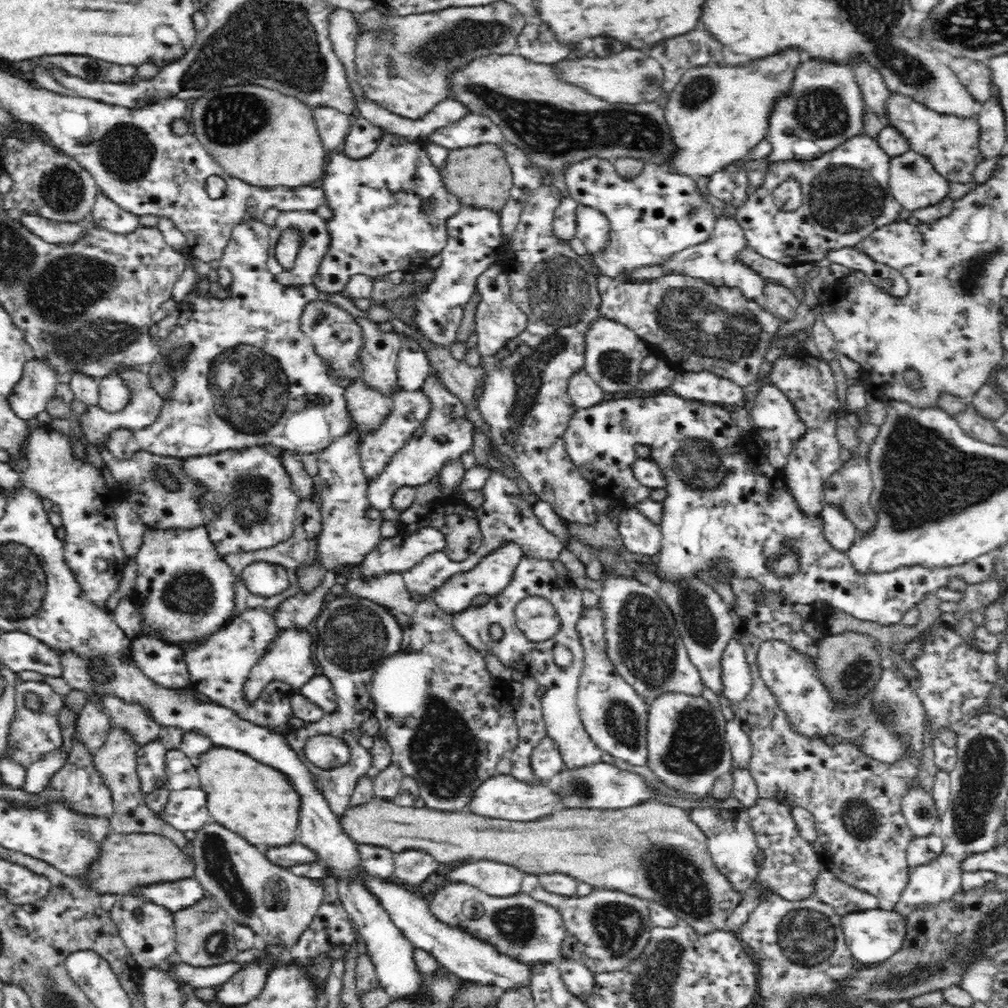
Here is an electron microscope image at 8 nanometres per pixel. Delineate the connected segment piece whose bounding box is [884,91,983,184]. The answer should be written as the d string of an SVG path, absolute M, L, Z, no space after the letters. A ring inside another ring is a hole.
M889 91L884 100L884 119L895 128L907 142L910 150L927 157L935 172L950 182L971 182L975 167L983 158L978 152L978 123L976 119L958 119L940 115L915 102L912 97Z

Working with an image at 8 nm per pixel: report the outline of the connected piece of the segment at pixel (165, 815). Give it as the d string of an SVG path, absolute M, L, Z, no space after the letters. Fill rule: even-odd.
M200 788L169 791L169 799L159 812L158 819L176 830L197 831L211 819L206 793Z

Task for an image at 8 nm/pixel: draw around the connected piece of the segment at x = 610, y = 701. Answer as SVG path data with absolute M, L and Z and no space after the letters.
M602 603L594 606L583 606L580 618L576 623L585 660L577 686L577 703L580 718L589 736L602 750L615 758L621 758L629 764L642 766L647 759L647 716L649 705L634 689L634 685L626 682L616 669L616 665L608 657L606 645L606 613Z

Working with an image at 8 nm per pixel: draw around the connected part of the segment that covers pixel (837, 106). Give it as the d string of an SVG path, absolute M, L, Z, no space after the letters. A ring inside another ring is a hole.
M812 58L798 63L789 89L778 96L767 116L766 138L770 141L768 154L757 153L741 163L749 184L759 187L763 170L771 162L782 159L815 159L841 145L846 139L863 134L865 101L854 71L848 64L826 62L824 58Z

